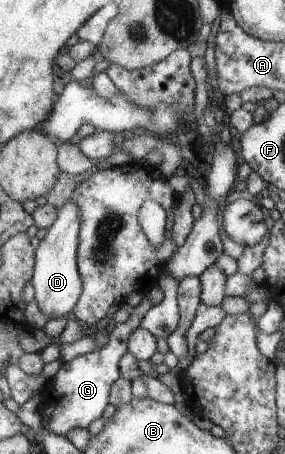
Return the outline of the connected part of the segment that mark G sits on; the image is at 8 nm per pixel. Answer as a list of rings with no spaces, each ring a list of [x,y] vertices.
[[[144,295],[140,304],[136,305],[134,311],[130,313],[127,321],[111,324],[112,331],[107,345],[87,355],[76,357],[70,363],[63,363],[58,373],[50,379],[50,383],[57,386],[58,396],[54,402],[48,403],[48,401],[45,401],[40,405],[40,416],[42,416],[42,426],[45,431],[67,437],[68,433],[75,429],[88,430],[94,421],[103,417],[104,410],[109,404],[112,385],[121,379],[119,373],[120,357],[128,352],[127,344],[130,335],[136,329],[141,328],[143,318],[152,307],[152,296]]]

